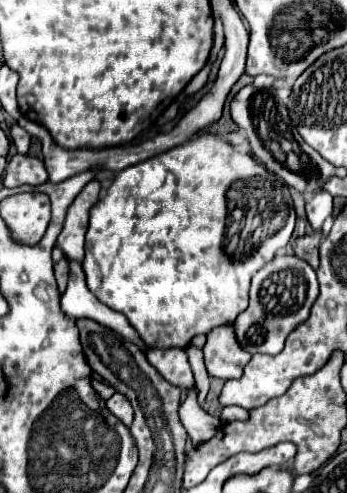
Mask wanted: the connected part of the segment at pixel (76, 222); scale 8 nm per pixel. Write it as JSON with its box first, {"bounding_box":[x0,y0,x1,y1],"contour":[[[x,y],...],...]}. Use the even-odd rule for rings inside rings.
{"bounding_box":[57,180,99,262],"contour":[[[91,180],[71,202],[67,210],[67,218],[63,222],[61,234],[57,238],[57,246],[69,258],[77,258],[81,262],[83,246],[85,246],[85,226],[89,222],[89,210],[99,198],[99,182]]]}

